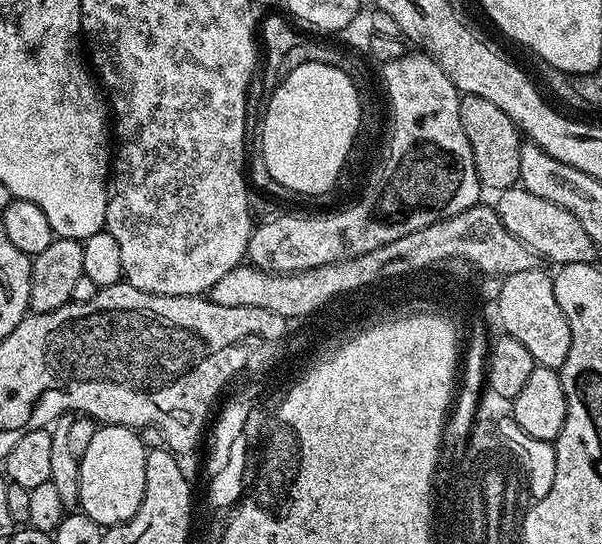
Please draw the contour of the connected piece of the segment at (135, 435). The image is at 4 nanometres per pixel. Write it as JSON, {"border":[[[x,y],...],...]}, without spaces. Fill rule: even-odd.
{"border":[[[98,425],[87,452],[79,455],[80,513],[98,522],[103,528],[118,526],[139,512],[147,480],[146,448],[140,433],[131,426]]]}

